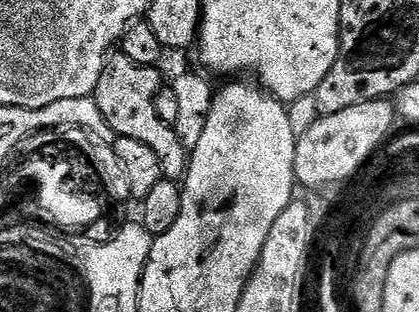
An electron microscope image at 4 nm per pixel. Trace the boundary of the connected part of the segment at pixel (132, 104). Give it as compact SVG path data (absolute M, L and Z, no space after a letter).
M157 66L132 67L126 72L126 80L122 82L106 81L102 87L97 87L94 99L102 114L105 126L114 131L119 138L130 138L148 145L156 153L161 163L163 178L181 182L185 178L189 164L189 156L182 143L177 139L174 129L161 121L156 109L156 95L162 85L162 75Z

